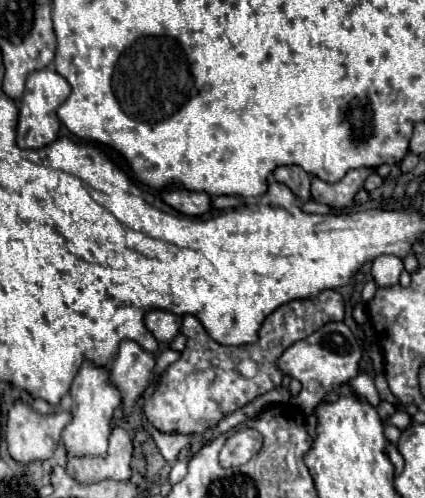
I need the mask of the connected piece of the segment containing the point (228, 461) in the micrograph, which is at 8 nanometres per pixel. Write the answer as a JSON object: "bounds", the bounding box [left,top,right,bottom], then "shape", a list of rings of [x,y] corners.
{"bounds":[219,428,263,468],"shape":[[[251,428],[239,430],[227,438],[219,454],[219,462],[223,464],[223,468],[243,466],[261,450],[261,446],[263,446],[263,438],[257,430],[251,430]]]}

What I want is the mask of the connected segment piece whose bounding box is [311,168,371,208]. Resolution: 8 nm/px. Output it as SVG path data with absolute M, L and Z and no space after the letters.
M371 168L351 170L351 172L347 172L347 176L343 176L343 180L335 182L335 184L327 184L319 178L313 178L311 196L317 202L323 202L323 204L329 204L335 208L347 208L353 204L355 192L363 186L363 182L369 174L371 174Z

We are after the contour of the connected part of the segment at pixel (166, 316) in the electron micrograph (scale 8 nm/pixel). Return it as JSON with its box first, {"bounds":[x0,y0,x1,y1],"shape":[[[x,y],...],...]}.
{"bounds":[145,310,181,342],"shape":[[[151,310],[145,314],[145,326],[159,342],[171,342],[181,328],[181,318],[165,310]]]}

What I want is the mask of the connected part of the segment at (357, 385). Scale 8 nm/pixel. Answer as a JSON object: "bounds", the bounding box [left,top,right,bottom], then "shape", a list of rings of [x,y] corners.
{"bounds":[349,370,379,406],"shape":[[[361,370],[361,372],[349,382],[349,386],[351,386],[359,396],[365,396],[369,404],[373,404],[373,406],[379,404],[379,394],[377,394],[377,390],[375,390],[373,376],[371,376],[371,374],[367,374],[367,372]]]}

